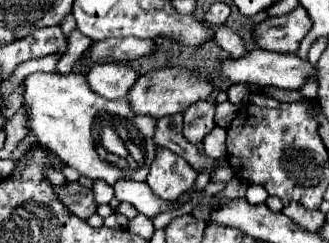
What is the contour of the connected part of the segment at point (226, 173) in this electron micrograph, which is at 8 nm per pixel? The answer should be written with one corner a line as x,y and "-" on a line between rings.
229,165
218,168
211,176
211,182
228,182
235,176
233,169

